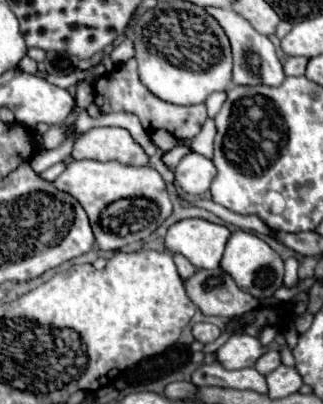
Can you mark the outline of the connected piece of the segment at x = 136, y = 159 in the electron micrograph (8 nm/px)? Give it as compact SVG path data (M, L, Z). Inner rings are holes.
M93 128L85 132L73 146L73 158L117 160L125 166L147 166L147 152L131 138L125 128Z

